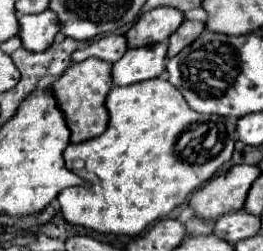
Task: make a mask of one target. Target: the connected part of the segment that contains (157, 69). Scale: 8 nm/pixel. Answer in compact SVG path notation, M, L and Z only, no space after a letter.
M167 42L127 50L121 60L113 64L111 80L115 86L129 86L149 78L157 78L165 70Z

